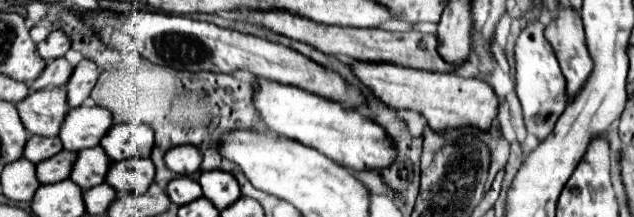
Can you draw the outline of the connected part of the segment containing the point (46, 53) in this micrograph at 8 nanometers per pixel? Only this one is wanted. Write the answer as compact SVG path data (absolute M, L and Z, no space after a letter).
M53 30L43 42L37 44L37 52L41 54L41 58L45 62L61 58L69 48L71 48L69 36L65 32L61 32L61 30Z

